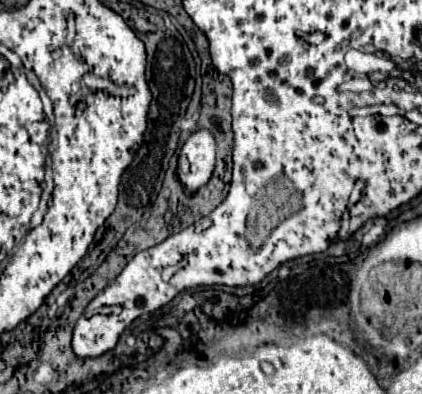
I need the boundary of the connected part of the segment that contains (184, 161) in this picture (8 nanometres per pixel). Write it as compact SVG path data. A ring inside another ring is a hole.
M208 129L192 133L182 145L178 159L178 177L188 191L208 183L216 161L216 141Z

